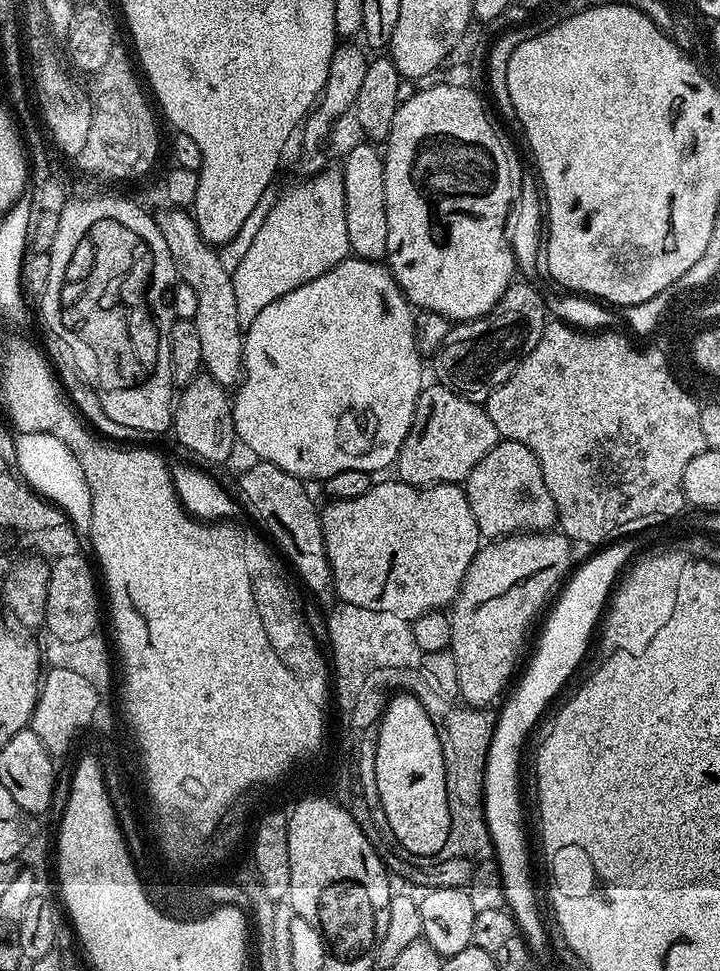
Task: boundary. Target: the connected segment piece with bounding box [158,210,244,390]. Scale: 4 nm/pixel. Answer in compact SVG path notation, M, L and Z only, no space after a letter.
M172 211L176 212L168 212L164 217L161 215L158 223L176 263L179 279L189 284L194 294L198 294L198 314L194 323L198 330L198 342L202 342L203 371L223 388L235 389L244 375L244 332L238 302L234 302L232 273L227 267L224 269L216 253L219 251L202 238L195 219L187 211Z

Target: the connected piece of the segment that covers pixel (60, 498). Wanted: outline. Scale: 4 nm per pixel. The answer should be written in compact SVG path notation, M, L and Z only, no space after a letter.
M23 432L16 437L14 454L18 464L21 479L37 495L48 500L60 509L63 517L72 524L72 528L84 548L91 545L93 524L93 502L91 501L90 486L82 474L78 460L64 442L59 441L49 432Z

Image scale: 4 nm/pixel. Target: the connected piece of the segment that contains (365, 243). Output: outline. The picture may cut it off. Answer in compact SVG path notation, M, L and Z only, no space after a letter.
M361 142L348 152L344 160L344 209L346 210L346 238L349 253L357 260L383 261L388 254L386 246L386 182L384 181L384 158L375 143Z

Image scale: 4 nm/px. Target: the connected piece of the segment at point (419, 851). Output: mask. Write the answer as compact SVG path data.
M396 694L391 698L392 701L389 699L383 705L374 732L374 790L386 814L391 839L396 839L395 843L406 849L412 858L436 858L443 853L446 838L450 834L447 766L442 758L442 744L438 742L436 722L415 696Z

